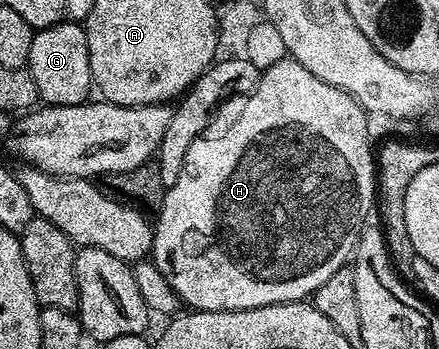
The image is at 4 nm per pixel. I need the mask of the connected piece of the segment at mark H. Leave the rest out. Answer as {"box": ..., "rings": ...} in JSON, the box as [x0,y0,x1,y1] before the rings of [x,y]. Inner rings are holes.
{"box":[151,59,378,313],"rings":[[[293,59],[279,61],[263,70],[256,89],[247,94],[244,110],[236,117],[236,122],[221,137],[205,135],[194,139],[186,151],[186,159],[182,159],[182,171],[178,171],[178,179],[167,186],[164,202],[154,221],[152,234],[151,260],[156,262],[158,271],[166,279],[166,283],[181,302],[184,301],[189,310],[202,313],[229,313],[235,309],[253,309],[267,305],[281,305],[287,301],[303,301],[311,298],[334,271],[349,264],[355,254],[357,244],[365,228],[364,220],[368,212],[373,212],[374,202],[378,197],[378,165],[374,160],[374,145],[368,138],[369,114],[355,101],[349,93],[338,87],[330,87],[330,83],[315,78],[314,75]]]}

